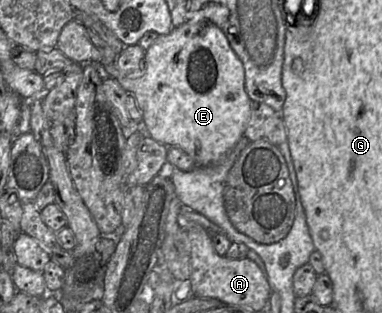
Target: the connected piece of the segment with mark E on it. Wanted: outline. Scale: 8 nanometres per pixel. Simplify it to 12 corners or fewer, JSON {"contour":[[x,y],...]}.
{"contour":[[72,19],[58,49],[101,63],[149,137],[219,162],[251,99],[223,31],[188,21],[145,50],[141,75],[104,63]]}

